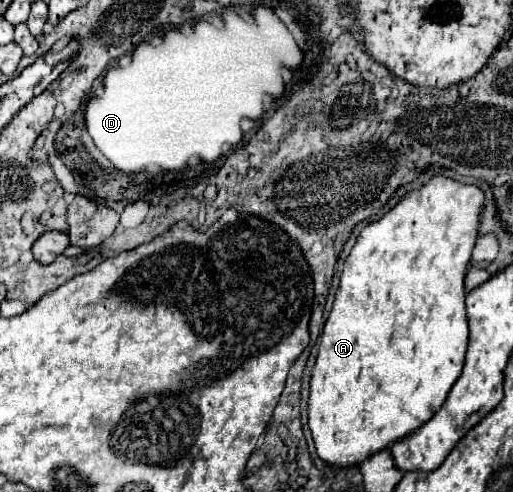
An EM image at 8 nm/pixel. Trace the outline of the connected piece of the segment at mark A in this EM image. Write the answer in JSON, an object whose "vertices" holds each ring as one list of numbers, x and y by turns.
{"vertices":[[435,175,429,179,429,183,421,185,419,189,405,193,401,197,401,201,389,213,385,213,381,219,365,225,365,229,359,233,357,243,353,245,349,257,345,259,339,291,335,295,333,309,325,321,325,329,323,329,323,335,319,341,317,363,315,363,313,375,311,375,309,427,311,427,311,435,313,435,319,457,323,457,323,461,327,461,329,465,341,465,341,467,357,465,365,457,373,455,375,451,381,451,381,449,393,445,393,441,415,431,441,407,449,389,461,375,461,369,465,363,465,351,467,351,467,343,469,343,469,323,467,323,467,309,465,309,465,275,467,275,471,253,473,253,473,247,475,247,475,241,479,235,477,229,479,229,479,221,481,221,481,215,485,209,483,203,485,203,485,195,477,185,467,185,467,183,459,183,459,181,443,177,443,175]]}

